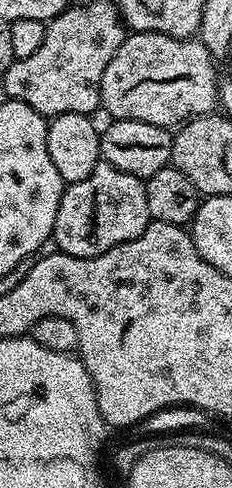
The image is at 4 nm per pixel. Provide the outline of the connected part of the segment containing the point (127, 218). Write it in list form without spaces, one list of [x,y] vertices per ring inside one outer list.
[[[101,164],[86,180],[69,182],[58,204],[51,241],[62,254],[93,258],[123,242],[142,236],[149,224],[145,179],[130,176],[118,168]]]

